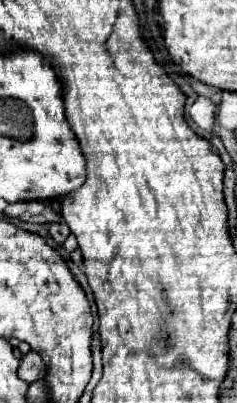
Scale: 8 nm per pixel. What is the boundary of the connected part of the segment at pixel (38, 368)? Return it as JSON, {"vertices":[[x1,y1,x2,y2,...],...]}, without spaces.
{"vertices":[[29,351,27,355,21,357,21,363,19,363,19,377,27,383,33,383,37,379,43,379,45,377,45,363,41,361,41,357,33,351]]}

